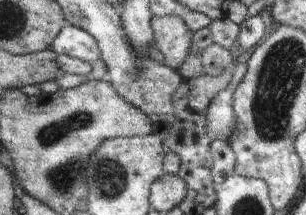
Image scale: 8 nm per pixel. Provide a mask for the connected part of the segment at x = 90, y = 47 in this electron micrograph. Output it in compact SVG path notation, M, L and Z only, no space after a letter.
M71 24L61 28L53 39L51 49L57 54L69 55L90 63L100 59L100 50L95 38L86 30Z

